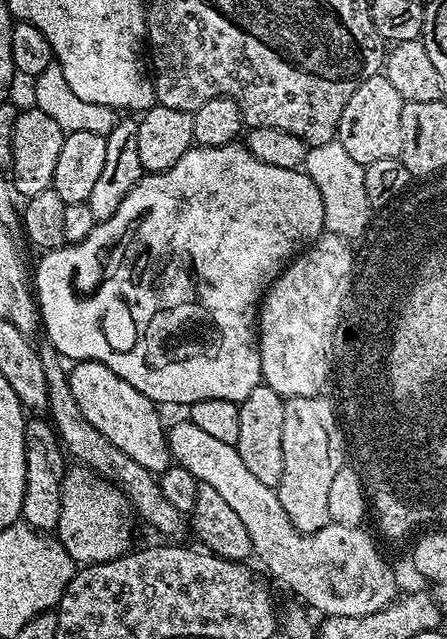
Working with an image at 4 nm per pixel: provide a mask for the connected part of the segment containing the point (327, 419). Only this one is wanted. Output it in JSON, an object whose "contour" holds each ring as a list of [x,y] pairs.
{"contour":[[[308,395],[298,399],[285,399],[283,409],[283,453],[285,454],[285,472],[275,488],[277,499],[283,503],[287,516],[293,522],[295,529],[304,534],[315,534],[331,522],[328,511],[328,489],[331,488],[332,478],[341,467],[346,466],[347,457],[341,454],[341,445],[347,441],[344,430],[337,428],[339,411],[326,397]]]}

